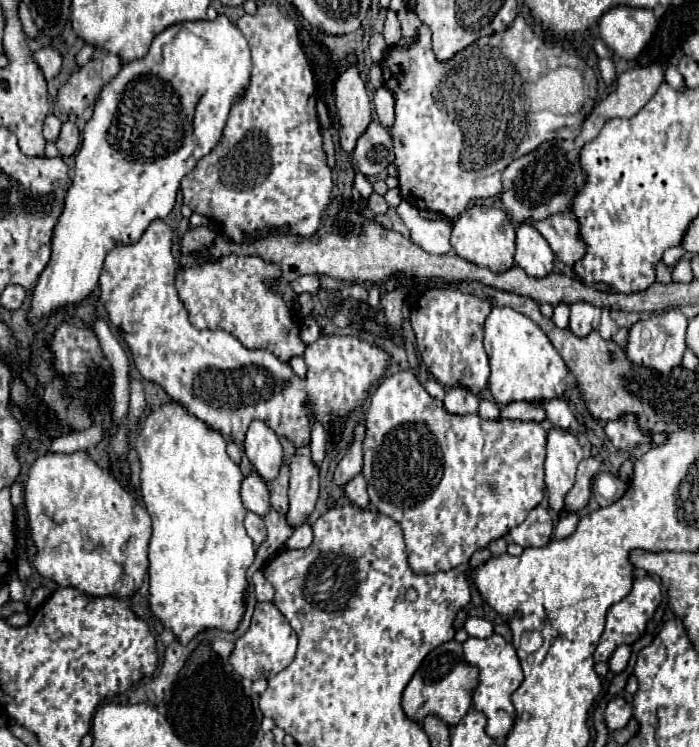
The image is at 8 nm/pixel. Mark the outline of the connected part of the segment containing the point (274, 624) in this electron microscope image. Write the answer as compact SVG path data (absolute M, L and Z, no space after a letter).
M265 602L255 606L251 628L235 642L235 650L229 656L229 664L233 666L235 672L239 672L249 680L271 678L291 664L291 660L295 658L295 650L297 650L297 634L287 624L285 616L275 608L275 604Z

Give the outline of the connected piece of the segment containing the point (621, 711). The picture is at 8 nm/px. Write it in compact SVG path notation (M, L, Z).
M613 698L605 708L605 724L611 730L621 730L631 718L631 706L623 698Z

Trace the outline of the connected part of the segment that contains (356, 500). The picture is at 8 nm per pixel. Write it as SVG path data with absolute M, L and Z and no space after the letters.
M355 476L347 486L345 486L345 496L355 504L355 506L369 506L369 496L367 496L367 482L363 476Z

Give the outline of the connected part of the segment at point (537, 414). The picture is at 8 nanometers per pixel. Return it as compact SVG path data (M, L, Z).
M511 402L501 410L499 418L511 418L511 420L525 420L525 422L543 422L545 412L539 406L527 404L527 402Z

